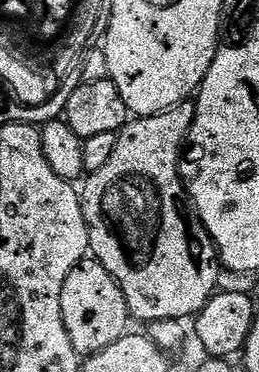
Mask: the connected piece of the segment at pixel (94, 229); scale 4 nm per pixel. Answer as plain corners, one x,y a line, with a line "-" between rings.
186,102
157,116
130,119
117,133
115,150
111,150
111,158
107,158
103,170
88,173
85,189
82,187
79,192
92,259
98,260
107,274
115,278
119,290
123,290
130,317
134,321
142,320
146,325
160,320
185,322
188,316
189,319
196,317
219,288
217,247
193,210
179,167
183,145
193,125
193,110
194,105

